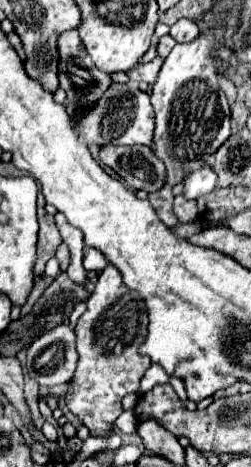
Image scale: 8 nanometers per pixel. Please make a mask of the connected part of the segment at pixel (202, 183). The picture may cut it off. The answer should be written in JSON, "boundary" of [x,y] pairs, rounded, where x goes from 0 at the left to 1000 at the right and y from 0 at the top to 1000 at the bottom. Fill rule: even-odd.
{"boundary":[[[833,355],[761,368],[737,381],[737,403],[729,403],[729,420],[745,428],[785,428],[801,420],[817,420],[825,411],[841,411],[841,403],[857,403],[857,373],[841,368]]]}

